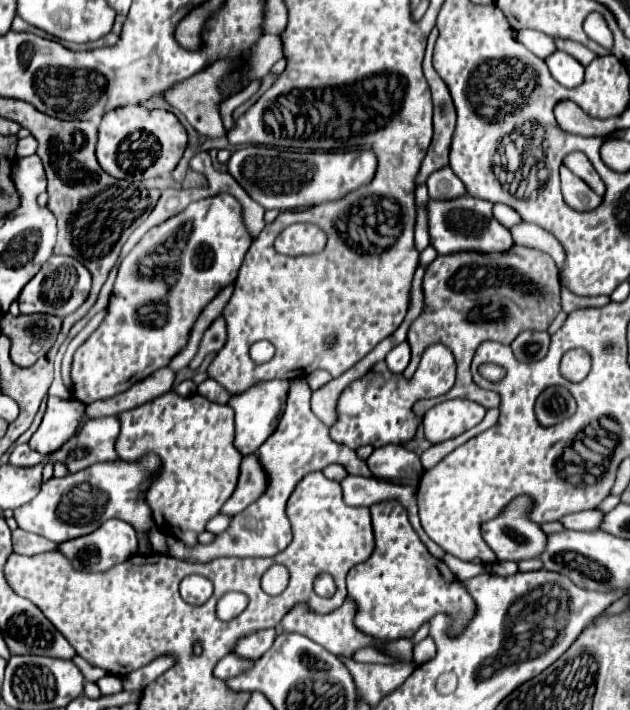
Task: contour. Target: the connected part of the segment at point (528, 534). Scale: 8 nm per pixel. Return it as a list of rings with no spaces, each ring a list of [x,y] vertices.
[[[519,496],[511,508],[511,512],[503,512],[501,516],[489,520],[483,524],[483,540],[487,542],[487,546],[495,552],[497,560],[525,560],[525,558],[537,558],[543,550],[545,550],[545,542],[547,536],[541,532],[539,524],[529,520],[529,510],[531,510],[531,500]]]

